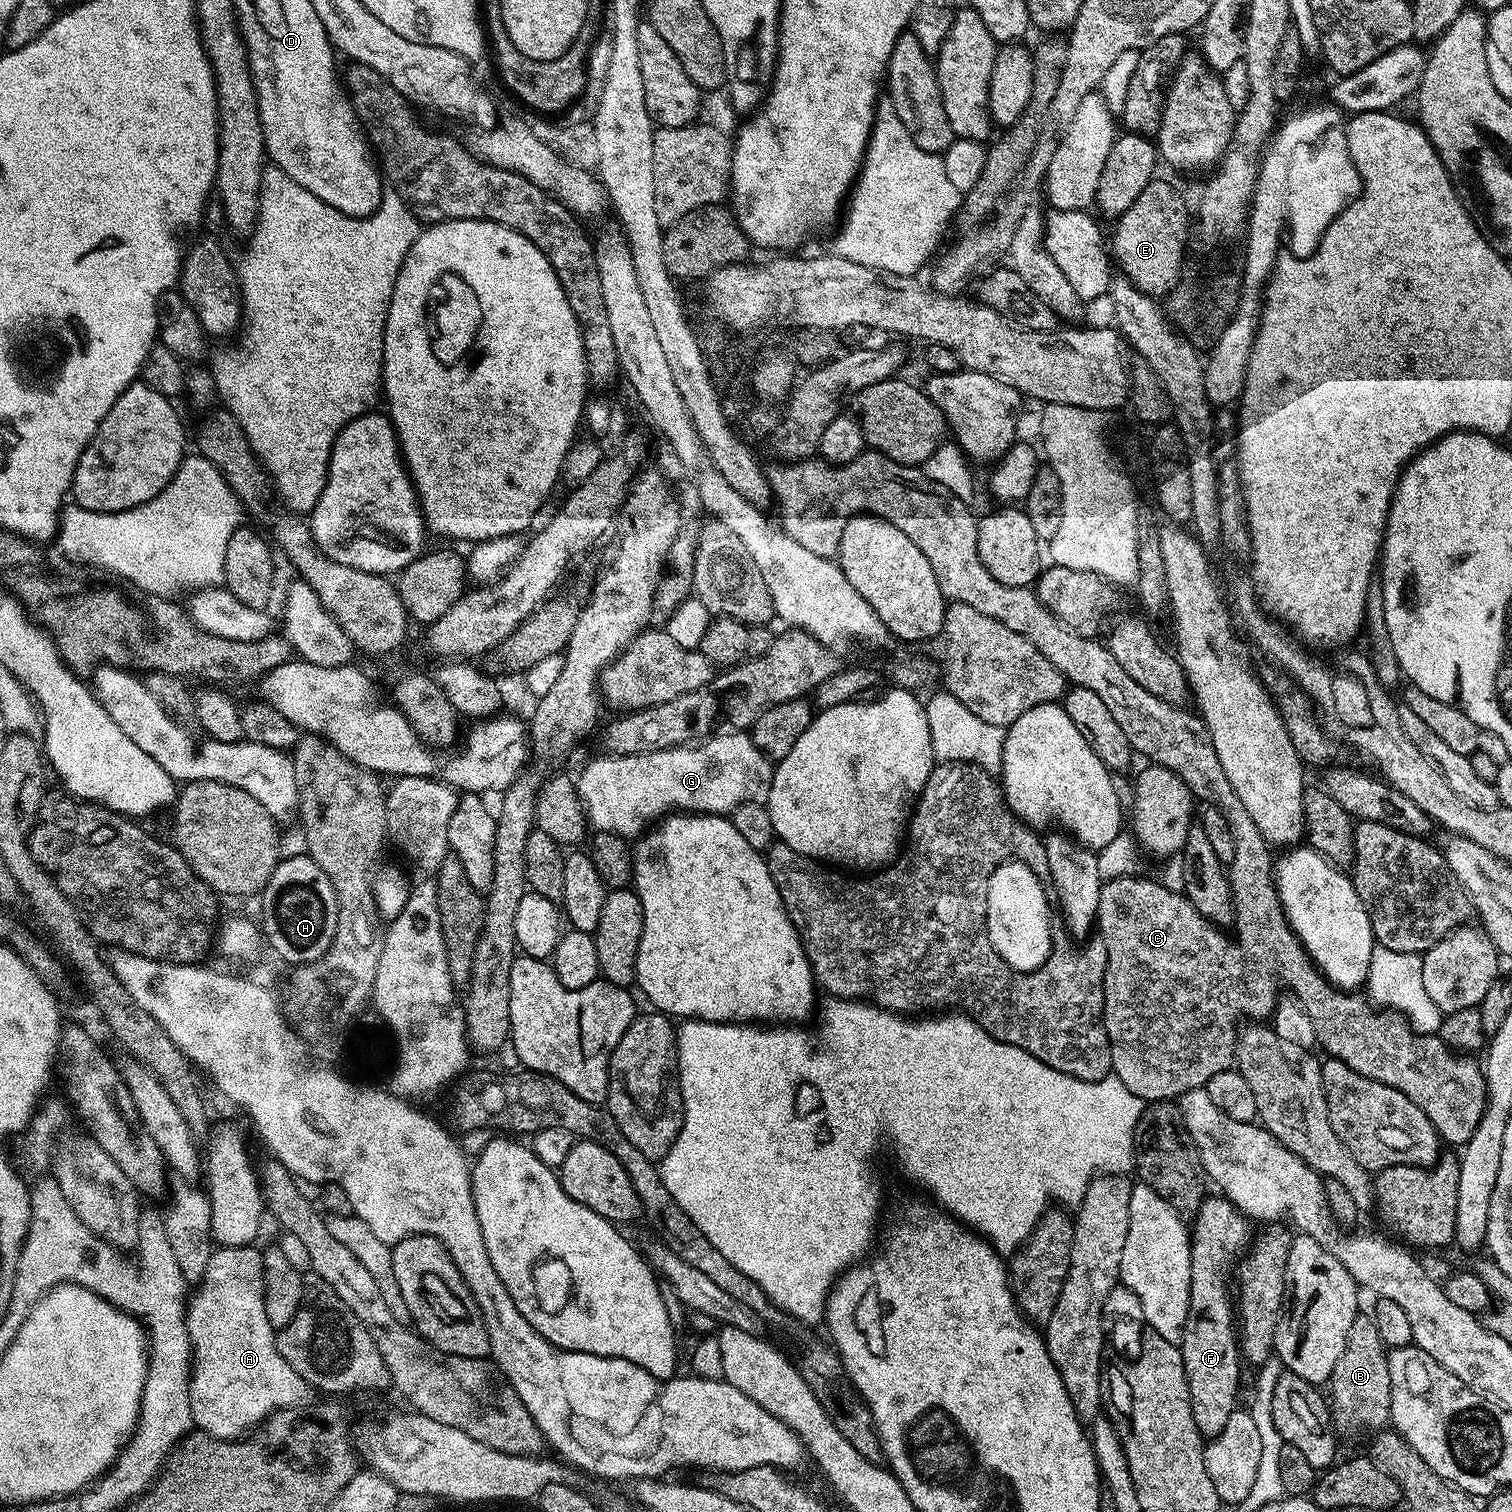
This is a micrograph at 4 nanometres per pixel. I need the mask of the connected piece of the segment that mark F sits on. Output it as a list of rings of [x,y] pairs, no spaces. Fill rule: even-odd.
[[[1215,1195],[1204,1199],[1190,1224],[1190,1302],[1184,1337],[1178,1345],[1188,1379],[1194,1422],[1204,1438],[1216,1437],[1222,1426],[1226,1426],[1226,1418],[1230,1418],[1230,1414],[1238,1408],[1236,1391],[1240,1388],[1242,1355],[1238,1343],[1234,1300],[1233,1297],[1232,1300],[1228,1297],[1224,1271],[1247,1253],[1254,1239],[1253,1225],[1248,1217],[1223,1195]]]

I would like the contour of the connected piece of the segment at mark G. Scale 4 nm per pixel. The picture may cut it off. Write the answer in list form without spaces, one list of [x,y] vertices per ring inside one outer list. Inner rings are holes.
[[[724,730],[678,748],[633,756],[600,754],[581,770],[574,783],[587,823],[596,832],[616,832],[632,838],[641,831],[640,823],[647,816],[659,817],[677,810],[710,816],[730,814],[739,804],[763,797],[772,785],[773,771],[773,761],[754,746],[747,731]]]

